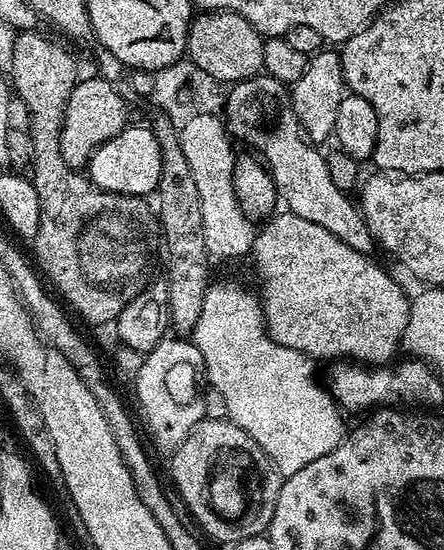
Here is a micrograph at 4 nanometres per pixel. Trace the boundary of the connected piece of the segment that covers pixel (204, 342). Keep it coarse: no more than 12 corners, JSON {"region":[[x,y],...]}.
{"region":[[210,283],[204,375],[282,477],[331,454],[346,417],[261,302]]}

